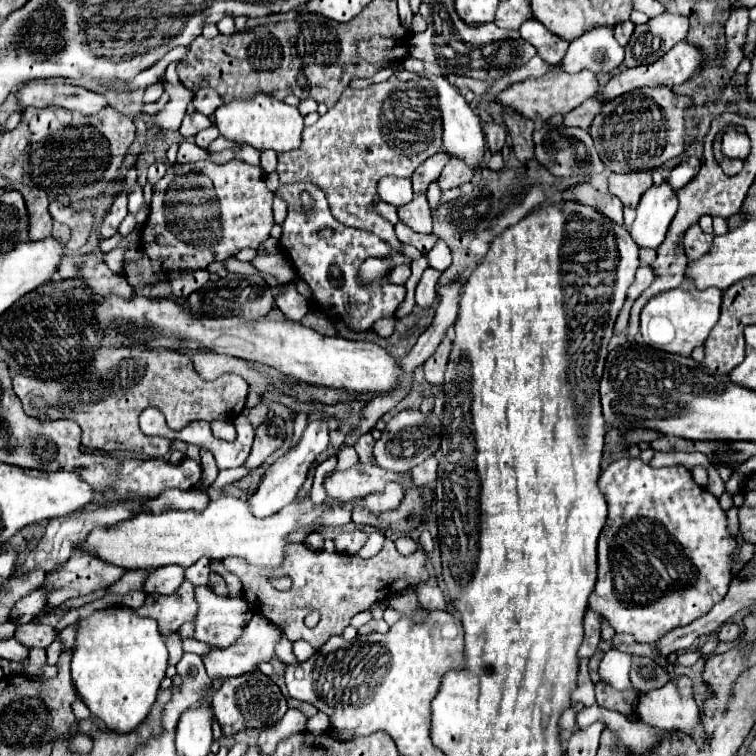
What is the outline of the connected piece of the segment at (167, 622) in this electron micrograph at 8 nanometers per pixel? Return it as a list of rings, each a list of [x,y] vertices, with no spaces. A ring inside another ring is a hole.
[[[183,582],[173,594],[147,594],[145,604],[133,610],[139,616],[149,616],[159,622],[161,636],[173,634],[181,624],[191,622],[197,616],[197,602],[193,596],[195,586]]]

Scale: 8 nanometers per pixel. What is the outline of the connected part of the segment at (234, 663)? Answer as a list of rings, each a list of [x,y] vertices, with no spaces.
[[[255,614],[251,622],[247,624],[245,634],[235,644],[231,644],[229,648],[215,648],[203,656],[209,678],[215,680],[215,678],[229,678],[229,676],[241,676],[247,672],[255,672],[261,662],[269,662],[275,656],[275,646],[281,636],[283,636],[281,630],[273,626],[273,622],[269,622],[261,614]]]

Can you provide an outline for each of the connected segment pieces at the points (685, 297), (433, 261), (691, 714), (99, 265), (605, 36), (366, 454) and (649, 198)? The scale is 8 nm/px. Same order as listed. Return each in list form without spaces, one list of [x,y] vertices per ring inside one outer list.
[[[685,278],[685,282],[679,288],[649,298],[645,308],[641,310],[643,340],[647,346],[689,356],[695,346],[701,346],[707,340],[711,328],[717,324],[719,306],[721,306],[721,290],[717,288],[697,290],[693,286],[693,280]]]
[[[443,240],[435,242],[435,246],[427,254],[427,258],[429,258],[429,266],[435,268],[435,270],[439,270],[439,272],[447,270],[452,263],[451,250],[449,250],[449,246]]]
[[[677,676],[673,678],[669,684],[665,684],[663,688],[659,690],[649,690],[645,694],[641,694],[639,698],[639,704],[637,704],[637,714],[639,718],[649,724],[649,726],[657,726],[661,728],[661,720],[667,722],[663,724],[667,730],[687,730],[693,740],[703,746],[705,744],[705,730],[701,726],[701,720],[699,720],[699,708],[693,700],[693,690],[691,690],[691,680],[687,676]]]
[[[85,254],[85,270],[83,270],[83,278],[89,282],[91,290],[97,296],[105,296],[105,294],[117,294],[123,298],[131,298],[133,288],[127,284],[127,280],[119,274],[113,274],[105,262],[101,262],[95,254]]]
[[[597,26],[569,44],[565,58],[561,60],[561,66],[567,72],[579,72],[587,68],[595,74],[601,74],[615,70],[621,62],[623,48],[613,38],[613,28]]]
[[[369,432],[367,434],[361,434],[359,440],[353,444],[353,448],[357,450],[361,462],[373,462],[373,454],[371,454],[373,444],[375,444],[375,438]]]
[[[669,184],[651,186],[643,194],[637,206],[637,218],[629,228],[635,244],[639,248],[657,250],[665,240],[667,228],[675,212],[677,212],[677,196],[669,188]]]

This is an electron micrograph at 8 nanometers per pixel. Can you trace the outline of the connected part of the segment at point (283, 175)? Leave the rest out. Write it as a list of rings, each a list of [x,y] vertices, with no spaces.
[[[403,70],[385,82],[373,84],[365,90],[347,88],[339,102],[327,110],[313,126],[303,130],[301,146],[293,152],[279,154],[277,174],[281,182],[313,182],[325,190],[333,216],[351,228],[361,228],[377,234],[383,242],[389,242],[393,250],[401,252],[401,244],[395,238],[393,226],[377,212],[377,182],[383,176],[411,176],[415,168],[429,156],[441,150],[441,114],[437,108],[437,96],[429,80],[419,74]]]

